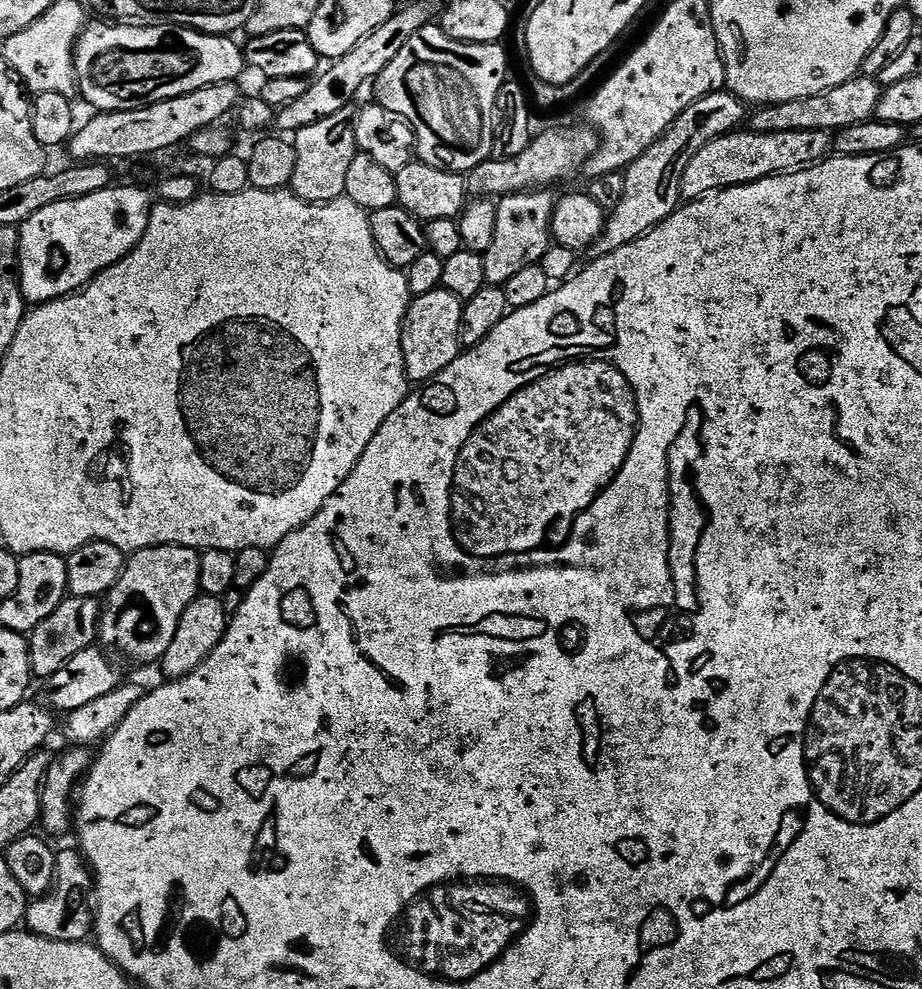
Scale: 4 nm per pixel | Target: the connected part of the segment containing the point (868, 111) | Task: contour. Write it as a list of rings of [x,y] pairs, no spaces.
[[[861,74],[850,82],[842,82],[842,86],[834,86],[822,94],[810,94],[810,98],[794,98],[794,102],[757,107],[753,116],[751,113],[750,128],[751,131],[762,134],[782,134],[790,130],[814,130],[835,134],[842,128],[858,126],[873,119],[878,110],[881,91],[879,79]]]

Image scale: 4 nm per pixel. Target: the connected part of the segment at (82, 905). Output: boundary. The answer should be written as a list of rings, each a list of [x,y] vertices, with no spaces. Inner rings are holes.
[[[60,848],[56,854],[56,883],[46,896],[31,901],[24,915],[27,931],[58,942],[84,942],[94,932],[94,877],[84,853],[72,848]]]

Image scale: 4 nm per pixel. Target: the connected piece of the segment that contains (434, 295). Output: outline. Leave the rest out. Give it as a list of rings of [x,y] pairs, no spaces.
[[[443,286],[430,294],[415,297],[409,303],[402,330],[404,373],[412,382],[431,382],[450,362],[457,360],[462,351],[464,331],[464,301],[447,292]]]

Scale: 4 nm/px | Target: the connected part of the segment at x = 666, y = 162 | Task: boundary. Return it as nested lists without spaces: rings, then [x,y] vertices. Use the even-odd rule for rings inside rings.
[[[717,90],[706,94],[706,98],[698,98],[694,106],[682,110],[678,118],[646,150],[630,167],[625,168],[624,193],[616,208],[611,209],[610,215],[604,221],[602,234],[593,242],[590,252],[593,257],[605,256],[614,250],[622,250],[630,242],[634,242],[639,236],[644,236],[652,228],[657,228],[667,216],[672,215],[681,207],[680,179],[690,166],[690,158],[702,150],[712,140],[727,136],[729,132],[735,132],[745,123],[746,105],[743,100],[732,95],[727,90]]]

